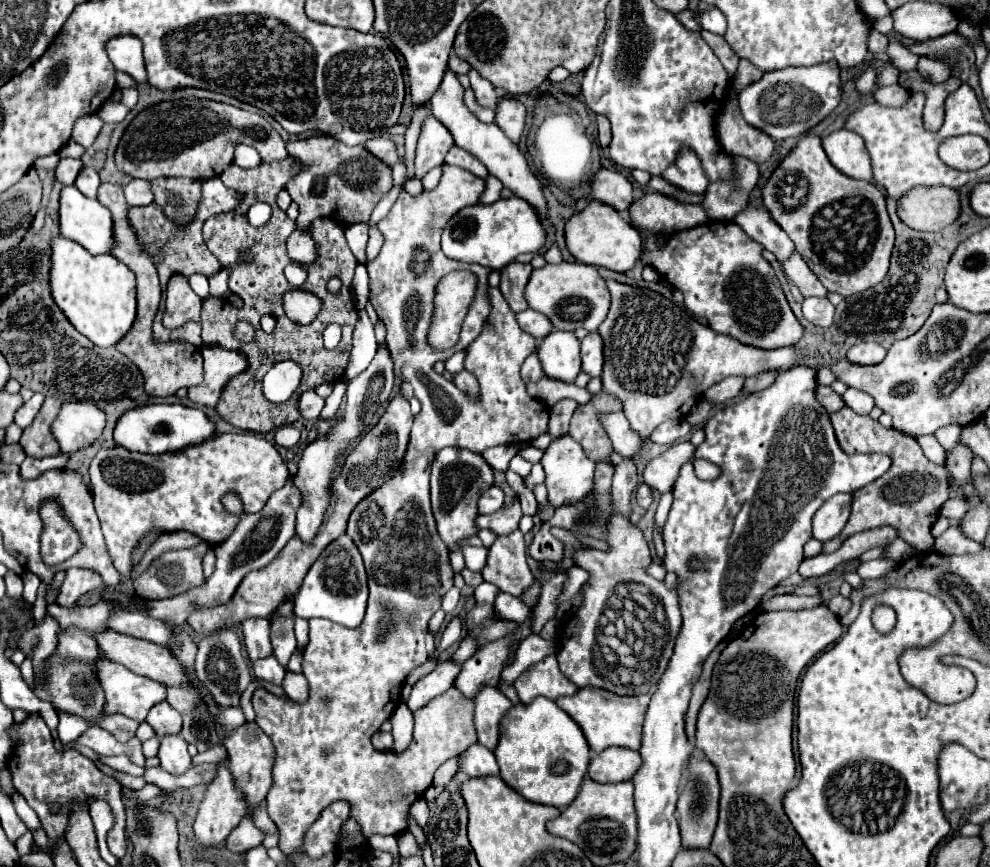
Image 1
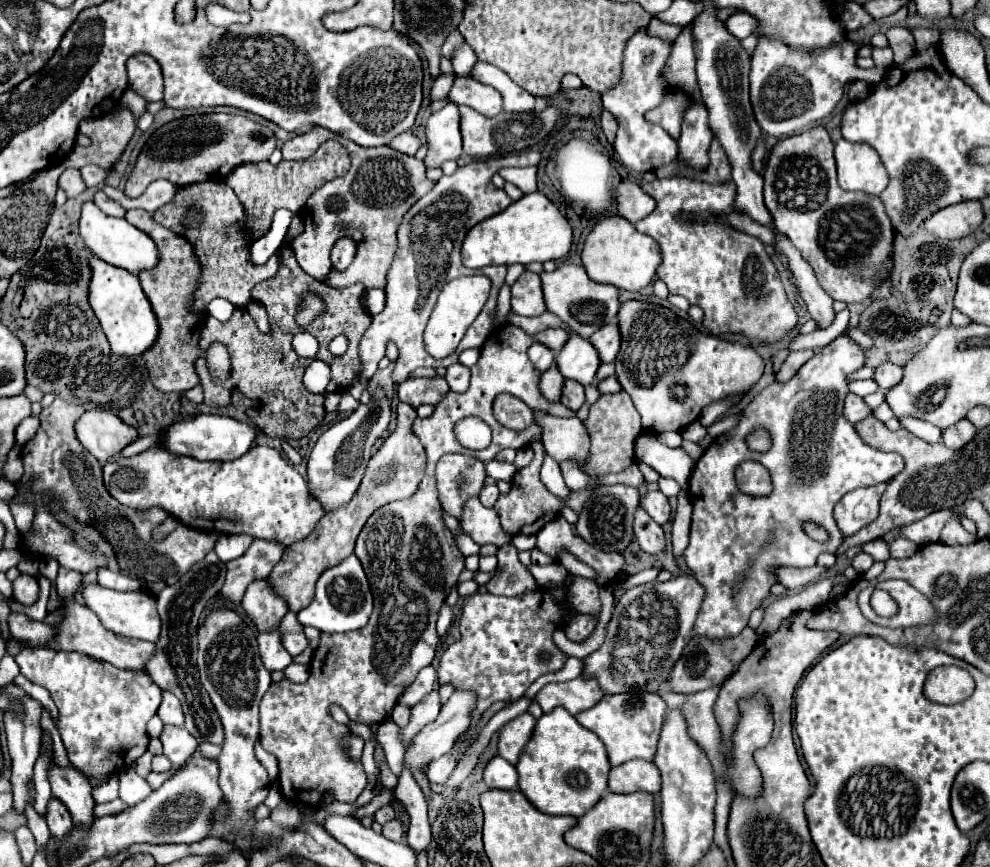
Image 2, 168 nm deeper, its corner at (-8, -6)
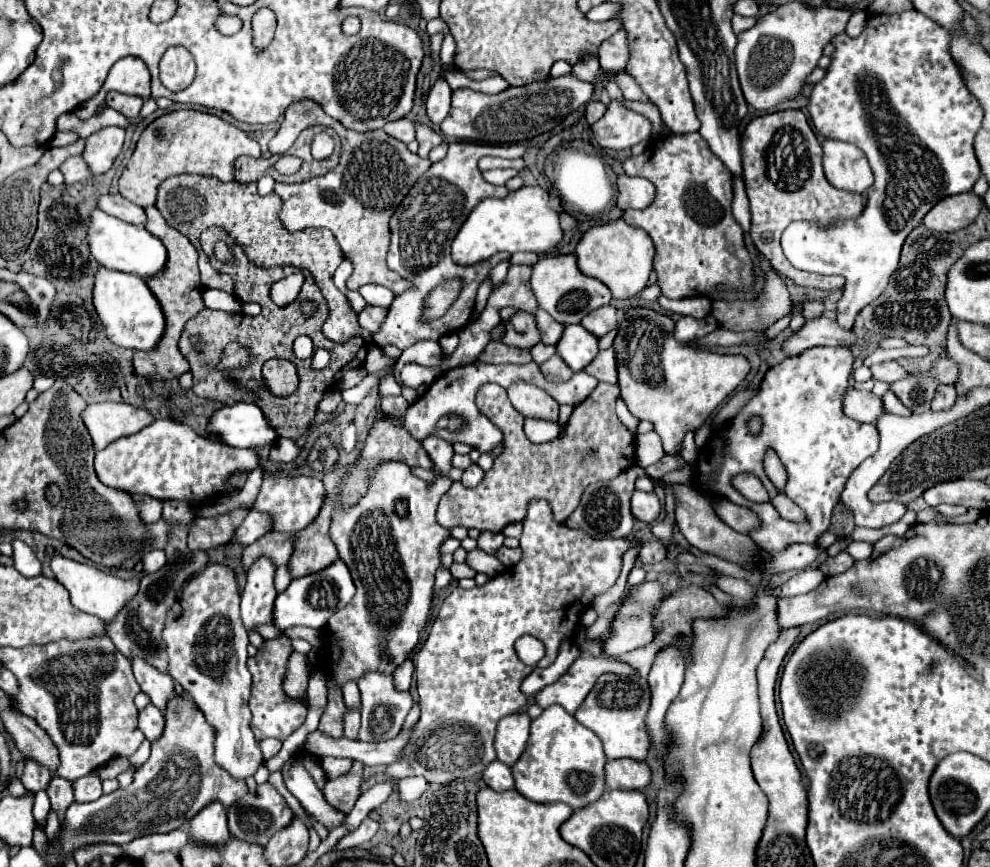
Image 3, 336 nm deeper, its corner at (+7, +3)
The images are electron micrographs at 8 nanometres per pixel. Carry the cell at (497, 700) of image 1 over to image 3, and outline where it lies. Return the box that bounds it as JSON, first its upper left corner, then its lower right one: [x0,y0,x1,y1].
[495,713,531,765]

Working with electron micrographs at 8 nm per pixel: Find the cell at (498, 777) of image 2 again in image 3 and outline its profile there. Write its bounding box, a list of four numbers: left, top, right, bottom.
[483,761,515,791]

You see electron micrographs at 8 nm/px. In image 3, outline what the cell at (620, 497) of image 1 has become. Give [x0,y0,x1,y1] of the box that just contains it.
[641,539,667,565]

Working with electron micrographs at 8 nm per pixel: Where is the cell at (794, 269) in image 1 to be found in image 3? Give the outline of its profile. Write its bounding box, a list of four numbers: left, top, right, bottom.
[803,299,823,317]

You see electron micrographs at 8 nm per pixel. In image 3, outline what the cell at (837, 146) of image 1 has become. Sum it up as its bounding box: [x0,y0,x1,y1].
[823,139,873,193]

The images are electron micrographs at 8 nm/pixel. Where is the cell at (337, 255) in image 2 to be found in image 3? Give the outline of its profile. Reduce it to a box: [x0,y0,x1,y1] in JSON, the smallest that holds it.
[155,175,369,343]

